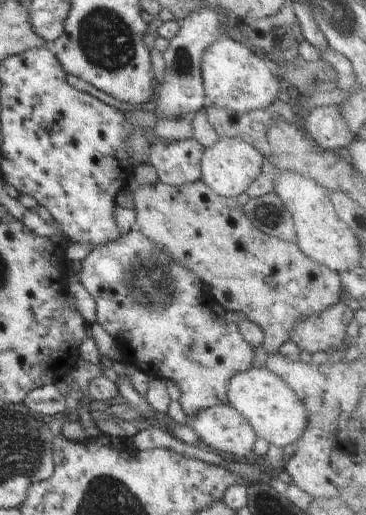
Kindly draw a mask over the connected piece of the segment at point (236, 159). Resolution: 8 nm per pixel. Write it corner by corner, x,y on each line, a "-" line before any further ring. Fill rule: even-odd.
233,137
220,138
216,143
204,149
201,160
202,181
215,194
222,197
236,198
252,185
252,182
263,172
264,156
249,143

